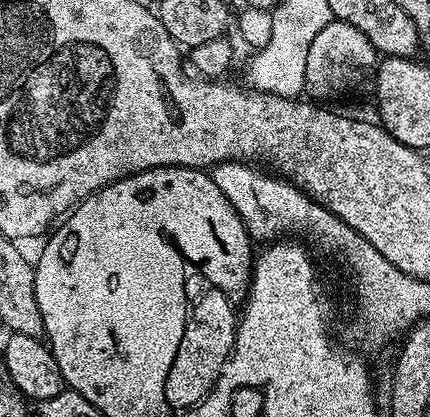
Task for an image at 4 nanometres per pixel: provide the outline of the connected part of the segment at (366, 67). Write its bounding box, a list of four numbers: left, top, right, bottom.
[305,18,377,102]

